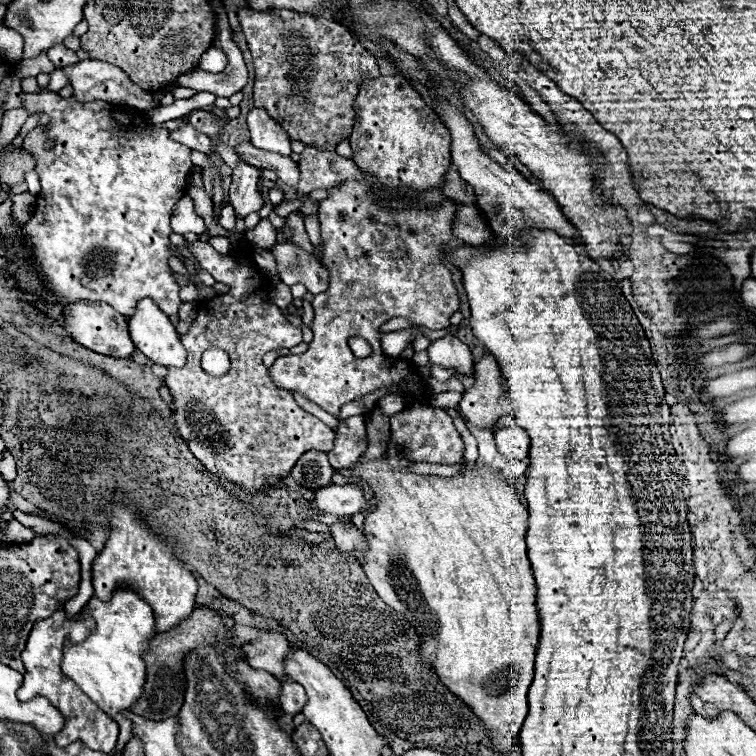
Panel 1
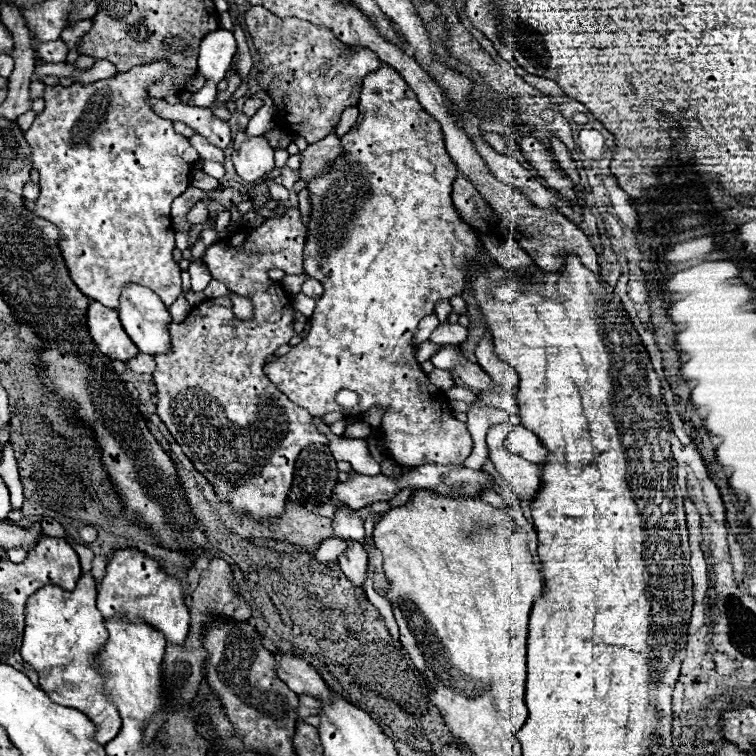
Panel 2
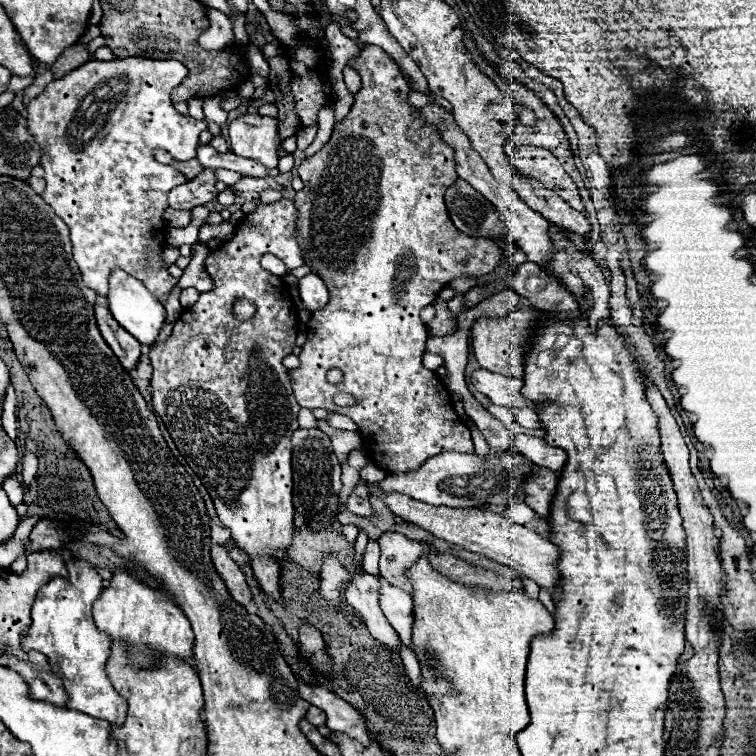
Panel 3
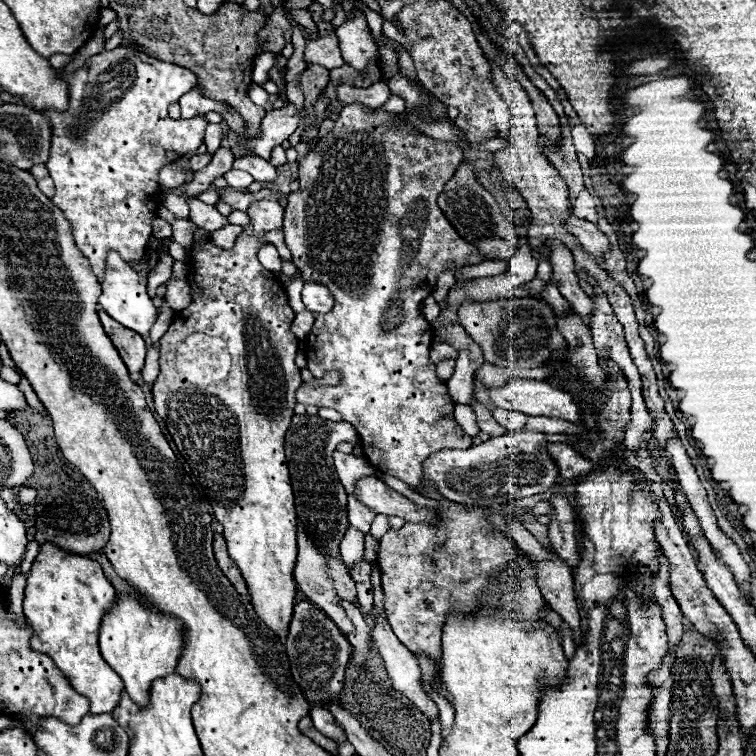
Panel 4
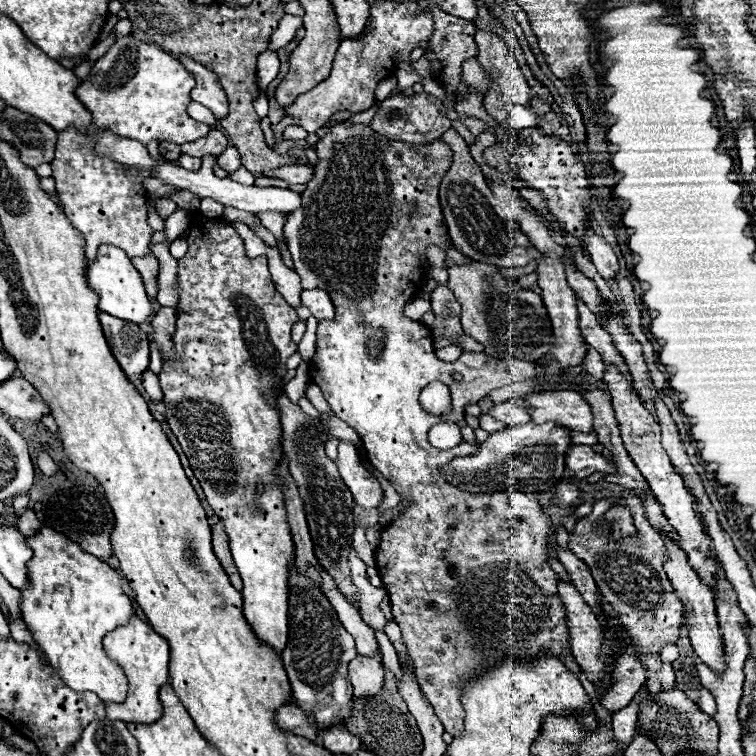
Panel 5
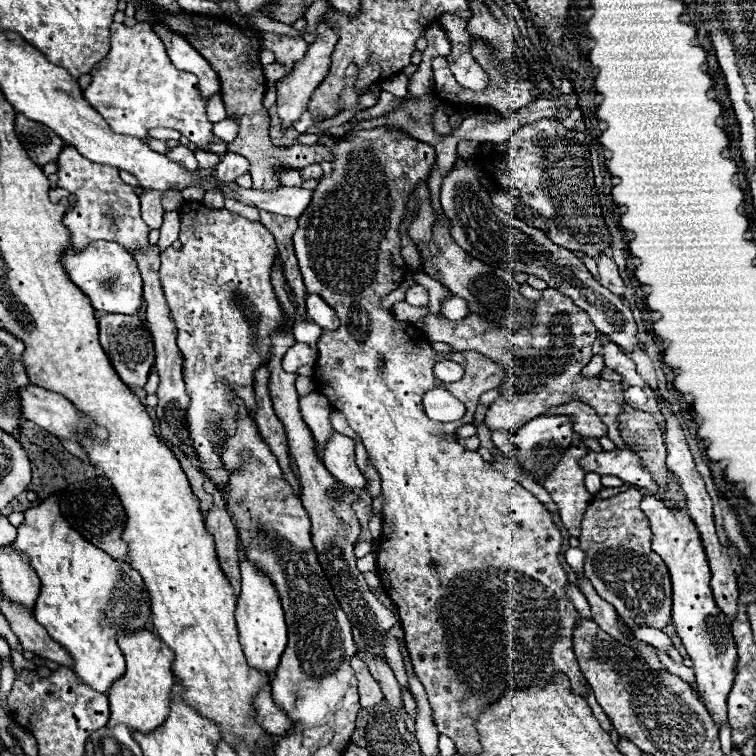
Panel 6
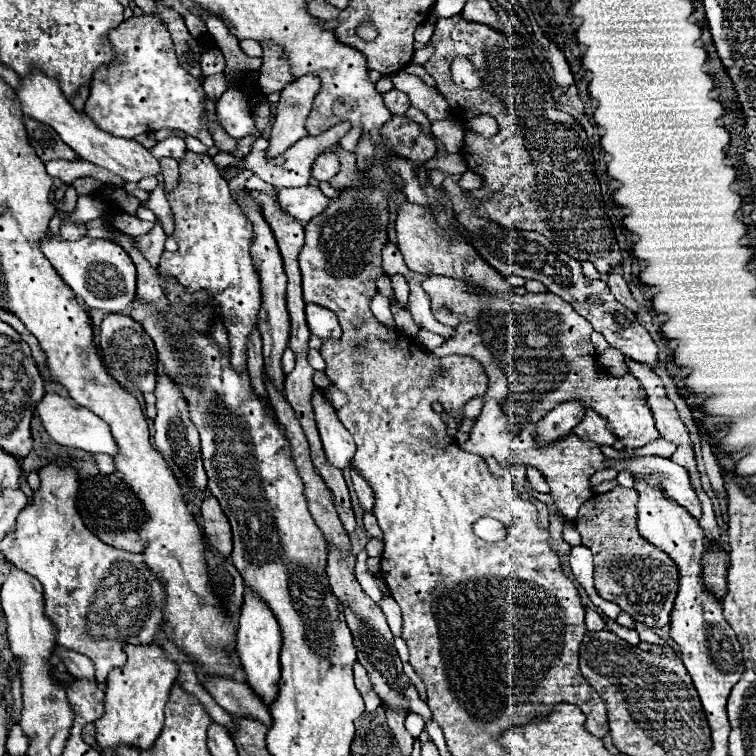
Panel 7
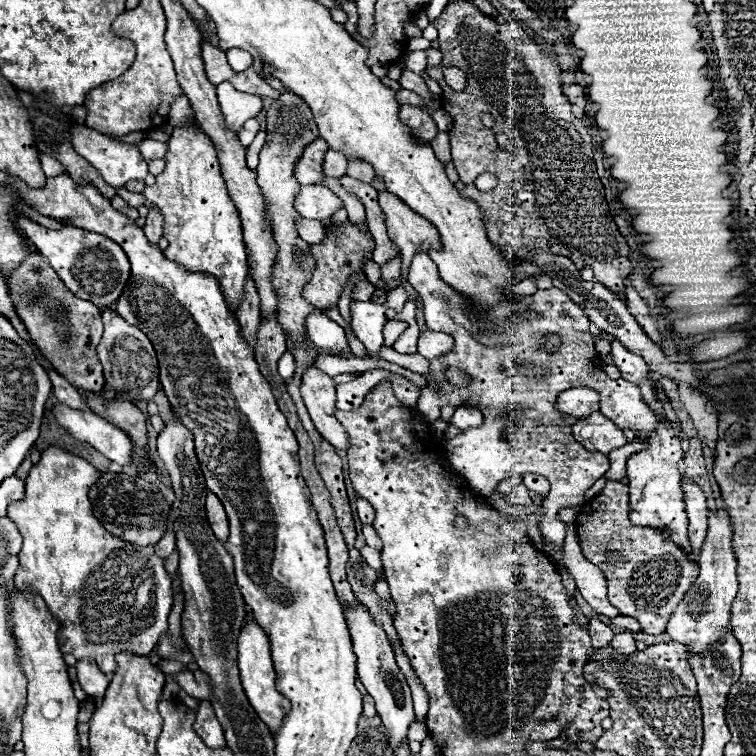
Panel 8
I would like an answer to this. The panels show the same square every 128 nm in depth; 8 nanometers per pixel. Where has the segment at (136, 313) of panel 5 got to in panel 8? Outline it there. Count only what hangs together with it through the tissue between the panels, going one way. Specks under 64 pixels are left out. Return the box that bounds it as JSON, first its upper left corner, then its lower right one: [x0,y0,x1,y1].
[18,218,130,308]

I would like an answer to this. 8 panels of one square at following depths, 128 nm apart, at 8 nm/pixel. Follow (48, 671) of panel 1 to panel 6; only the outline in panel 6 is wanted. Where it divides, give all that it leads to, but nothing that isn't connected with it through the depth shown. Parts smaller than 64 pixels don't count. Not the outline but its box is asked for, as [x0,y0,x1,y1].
[14,496,150,694]

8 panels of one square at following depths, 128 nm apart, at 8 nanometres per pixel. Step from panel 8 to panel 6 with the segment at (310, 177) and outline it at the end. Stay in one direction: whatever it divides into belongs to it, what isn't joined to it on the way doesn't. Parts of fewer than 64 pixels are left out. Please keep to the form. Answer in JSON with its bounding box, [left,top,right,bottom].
[202,152,302,209]

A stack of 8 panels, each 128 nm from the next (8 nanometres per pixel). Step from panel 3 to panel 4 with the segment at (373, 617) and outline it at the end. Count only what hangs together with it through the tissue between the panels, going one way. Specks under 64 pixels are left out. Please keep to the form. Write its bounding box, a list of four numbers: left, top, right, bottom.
[372,606,438,718]

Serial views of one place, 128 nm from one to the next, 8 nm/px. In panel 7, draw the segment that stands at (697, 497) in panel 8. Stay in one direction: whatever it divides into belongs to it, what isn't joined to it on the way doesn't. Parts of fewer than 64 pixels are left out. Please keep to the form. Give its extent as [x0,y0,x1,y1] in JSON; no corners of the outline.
[606,456,702,518]

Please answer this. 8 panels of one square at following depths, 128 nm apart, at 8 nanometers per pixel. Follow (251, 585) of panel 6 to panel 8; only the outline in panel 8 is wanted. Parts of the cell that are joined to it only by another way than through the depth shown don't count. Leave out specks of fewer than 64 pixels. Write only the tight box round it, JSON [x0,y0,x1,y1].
[238,614,290,732]

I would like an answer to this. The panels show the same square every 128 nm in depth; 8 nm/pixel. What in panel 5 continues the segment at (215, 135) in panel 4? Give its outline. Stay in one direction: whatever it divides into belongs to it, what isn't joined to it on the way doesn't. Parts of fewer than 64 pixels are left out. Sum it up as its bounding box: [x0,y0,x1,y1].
[152,154,300,214]

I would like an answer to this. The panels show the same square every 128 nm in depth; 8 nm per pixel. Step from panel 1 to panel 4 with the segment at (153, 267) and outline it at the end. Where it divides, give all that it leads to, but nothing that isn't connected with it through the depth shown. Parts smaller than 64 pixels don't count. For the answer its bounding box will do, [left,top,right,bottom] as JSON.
[42,46,208,282]

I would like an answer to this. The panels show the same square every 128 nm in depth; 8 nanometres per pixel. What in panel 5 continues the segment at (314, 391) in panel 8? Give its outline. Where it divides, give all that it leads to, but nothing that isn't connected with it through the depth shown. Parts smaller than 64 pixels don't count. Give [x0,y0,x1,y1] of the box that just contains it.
[338,442,384,510]

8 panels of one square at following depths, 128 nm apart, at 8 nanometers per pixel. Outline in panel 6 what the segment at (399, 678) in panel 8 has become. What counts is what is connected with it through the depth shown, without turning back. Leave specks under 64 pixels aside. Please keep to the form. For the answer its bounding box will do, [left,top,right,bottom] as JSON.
[268,268,396,654]

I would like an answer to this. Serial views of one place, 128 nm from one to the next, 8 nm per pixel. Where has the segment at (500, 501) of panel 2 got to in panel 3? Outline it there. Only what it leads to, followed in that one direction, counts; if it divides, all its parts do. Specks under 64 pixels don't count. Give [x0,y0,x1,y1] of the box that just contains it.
[505,502,535,525]

